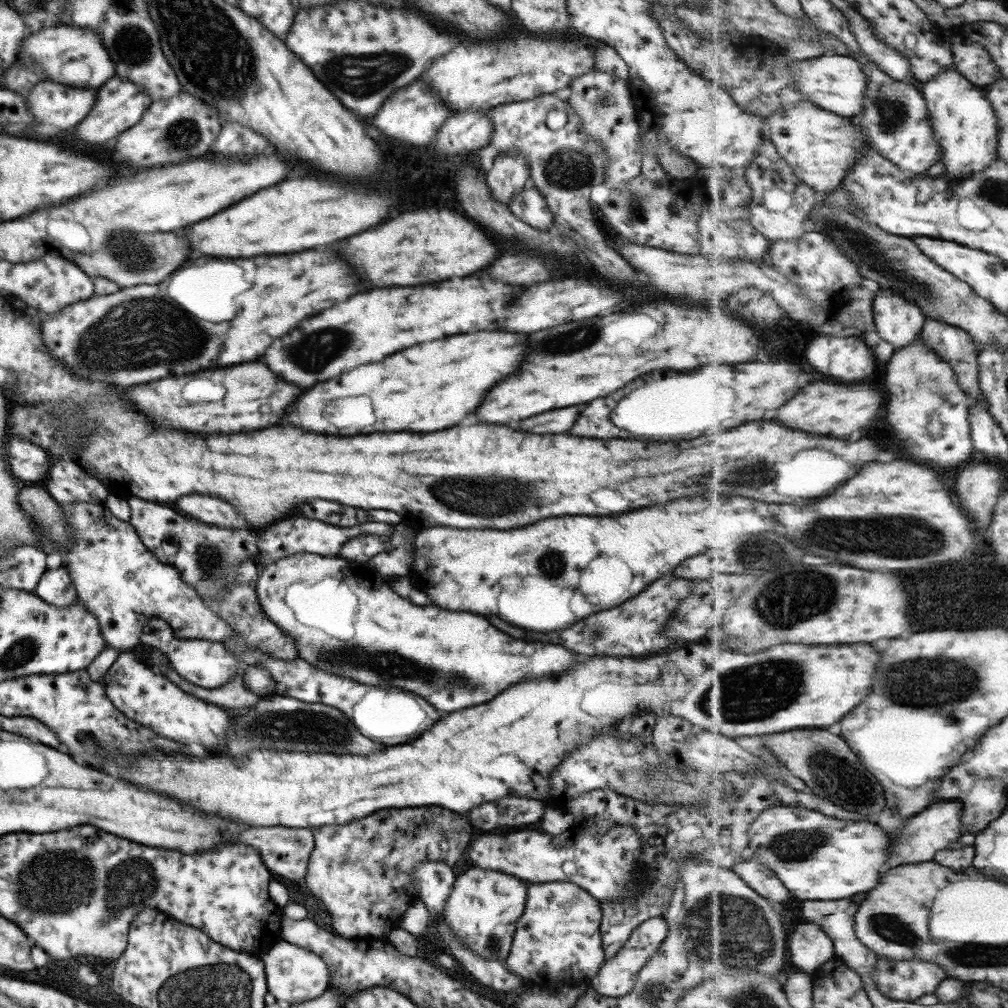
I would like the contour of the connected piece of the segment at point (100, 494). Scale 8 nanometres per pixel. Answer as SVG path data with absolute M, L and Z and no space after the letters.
M61 459L61 462L55 462L49 468L49 480L45 490L60 504L89 502L99 505L110 493L105 488L111 487L93 478L77 462L73 464L73 460Z

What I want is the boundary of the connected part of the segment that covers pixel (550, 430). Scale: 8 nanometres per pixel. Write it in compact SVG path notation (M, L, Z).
M577 406L571 408L563 408L563 410L551 410L545 414L535 414L535 422L533 418L525 418L519 422L509 422L507 426L513 426L515 430L521 432L535 432L535 434L559 434L565 432L573 426L577 418Z

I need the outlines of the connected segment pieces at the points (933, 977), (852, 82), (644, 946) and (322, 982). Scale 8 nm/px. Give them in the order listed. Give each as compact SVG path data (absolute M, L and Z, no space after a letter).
M878 955L873 973L879 990L889 998L911 1002L925 994L933 994L947 973L939 964L923 960L893 960Z
M823 55L793 64L796 89L815 105L839 116L854 117L861 114L867 100L868 78L861 63L849 55Z
M651 917L631 929L630 936L621 948L607 960L604 960L597 974L589 980L589 986L606 997L622 997L626 995L635 982L637 971L646 960L660 947L667 934L666 922L662 917Z
M280 939L259 954L264 964L266 991L276 1001L297 1004L321 996L328 988L327 965L312 952Z

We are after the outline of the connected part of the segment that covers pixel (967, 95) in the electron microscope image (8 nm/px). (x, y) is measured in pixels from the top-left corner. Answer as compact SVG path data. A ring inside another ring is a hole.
M952 68L924 83L922 94L930 107L935 136L942 148L943 174L954 178L969 177L990 168L991 163L998 159L1001 126L984 86L976 85Z

